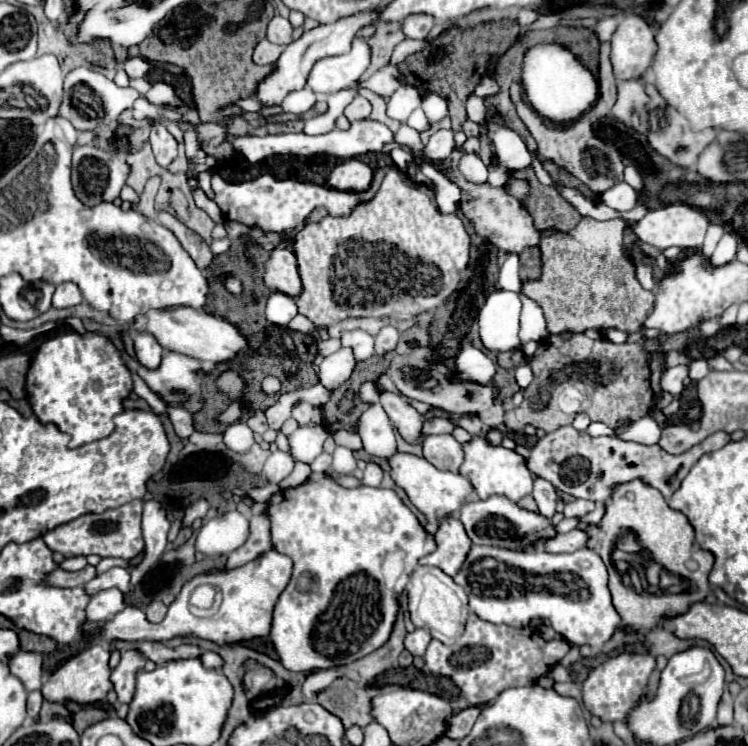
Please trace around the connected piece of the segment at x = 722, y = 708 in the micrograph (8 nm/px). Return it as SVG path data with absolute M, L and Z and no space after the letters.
M726 690L720 704L718 704L718 724L720 726L726 726L726 724L732 724L732 696L730 692Z

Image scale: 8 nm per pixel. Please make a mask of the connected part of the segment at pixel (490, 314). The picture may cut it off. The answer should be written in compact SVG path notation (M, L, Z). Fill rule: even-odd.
M492 292L478 314L480 338L484 346L498 354L522 346L518 338L522 302L516 292Z

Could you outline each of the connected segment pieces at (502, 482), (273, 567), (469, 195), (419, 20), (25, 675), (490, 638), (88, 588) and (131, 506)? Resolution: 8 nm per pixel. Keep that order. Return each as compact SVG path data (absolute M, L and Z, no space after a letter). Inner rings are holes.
M476 436L472 442L464 444L464 456L466 458L460 468L460 474L472 482L478 498L486 500L490 496L502 494L518 502L532 492L532 474L526 466L526 458L520 456L518 452L508 450L504 446L490 446L482 436Z
M268 550L268 552L260 554L256 560L248 562L246 566L240 566L240 568L234 568L228 572L210 572L210 574L194 576L182 588L180 596L170 604L168 614L160 624L149 622L144 611L139 608L124 608L106 624L100 626L100 624L86 622L82 630L90 636L98 634L106 642L116 640L116 638L128 640L128 642L142 642L142 640L158 640L160 642L160 640L170 640L174 636L190 636L190 634L212 640L216 644L238 644L240 640L264 638L270 634L272 610L274 610L278 596L282 594L282 590L286 588L286 584L290 580L290 572L292 572L292 560L276 550ZM200 586L204 586L204 588L216 586L220 590L222 602L218 606L218 612L206 612L206 614L198 612L198 616L196 616L196 612L192 612L194 592L200 590Z
M458 168L446 170L446 178L460 186L460 190L462 190L460 210L464 212L464 216L468 220L474 222L474 230L478 236L486 238L490 244L494 244L496 248L500 248L504 252L522 252L524 246L536 246L540 242L540 234L532 226L532 216L520 204L520 200L508 196L504 192L504 188L494 188L490 184L482 184L482 186L472 184L458 172Z
M410 14L410 18L404 18L400 22L402 32L406 34L406 38L418 38L422 40L434 26L434 18L430 18L428 14Z
M18 652L10 662L10 672L18 676L28 690L38 690L38 676L42 674L42 656L36 652Z
M470 614L468 624L466 624L466 632L456 640L456 644L446 646L438 640L430 640L424 660L426 660L426 668L432 674L450 678L462 690L462 696L470 704L486 706L492 700L496 700L498 694L502 694L502 690L506 690L506 688L536 684L540 676L548 674L568 654L568 650L570 650L570 644L566 640L562 640L562 638L560 640L544 640L536 628L512 628L506 624L492 624L492 622L480 620L476 614Z
M110 568L110 570L106 570L106 572L102 572L102 574L96 574L90 582L86 582L84 586L84 592L86 594L96 594L96 592L100 592L100 590L110 590L110 588L118 588L120 592L124 592L124 594L128 594L132 588L130 588L130 574L128 574L128 570L124 570L124 568Z
M132 500L120 508L106 510L102 514L86 514L54 528L52 532L46 534L46 546L54 552L60 552L64 558L96 554L100 558L116 556L116 558L130 560L138 556L144 548L140 518L142 518L142 500Z

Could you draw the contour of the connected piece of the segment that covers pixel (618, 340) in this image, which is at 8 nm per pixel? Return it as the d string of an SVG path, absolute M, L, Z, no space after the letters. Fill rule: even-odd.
M618 328L598 330L598 334L600 334L600 338L608 340L608 342L614 342L614 344L622 344L622 342L626 342L628 336L630 336L630 332L626 332L626 330L618 330Z

